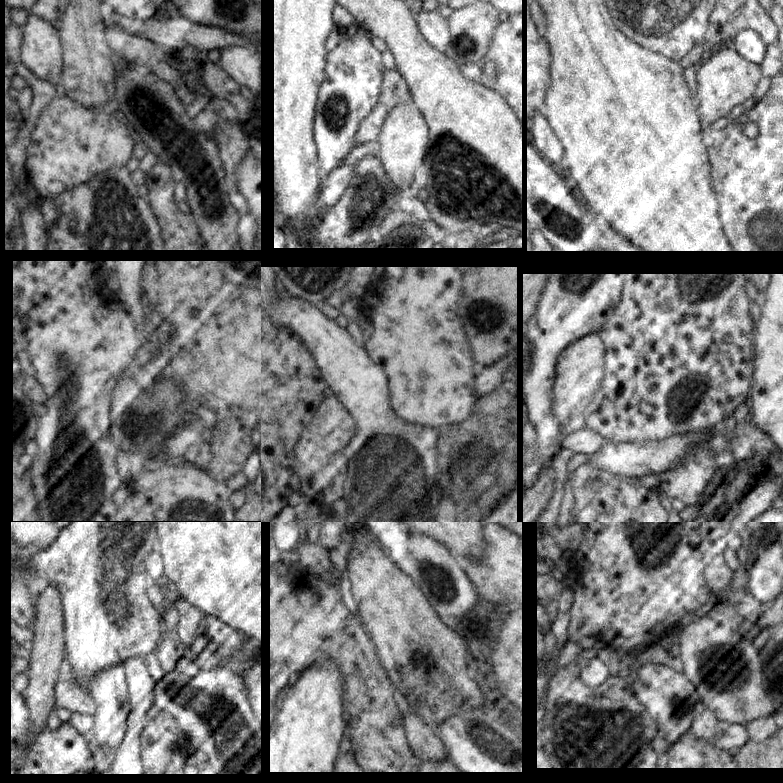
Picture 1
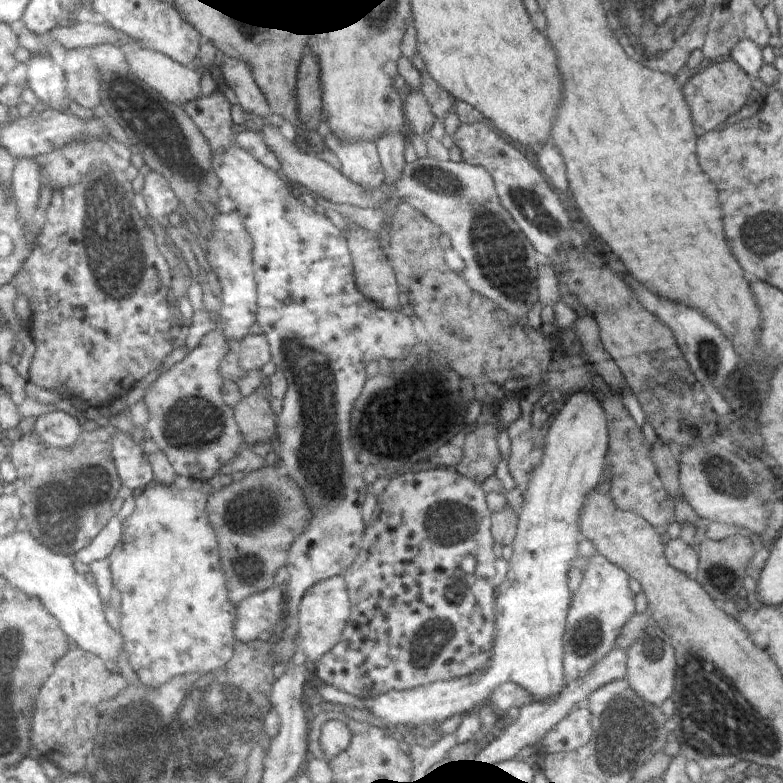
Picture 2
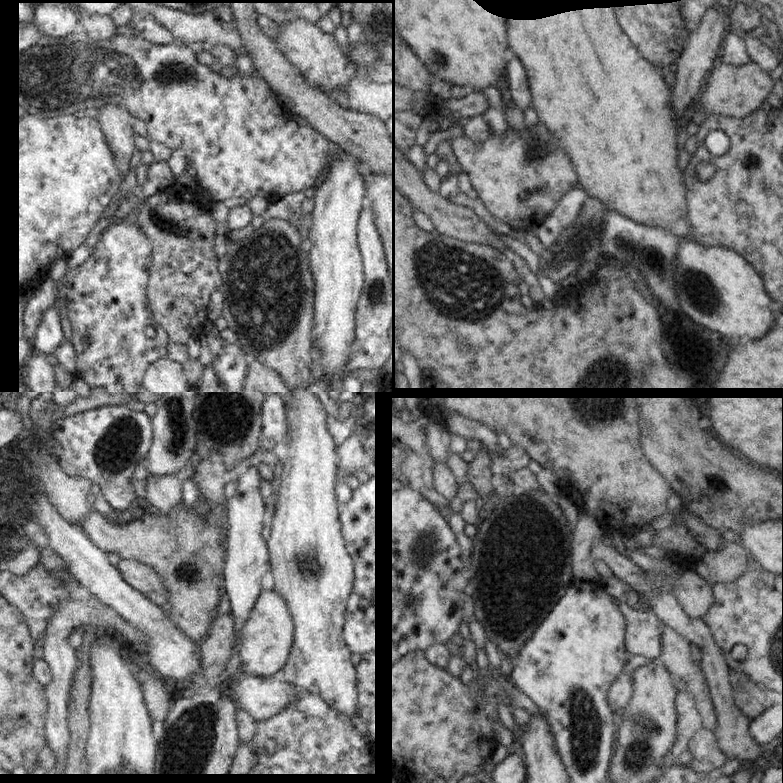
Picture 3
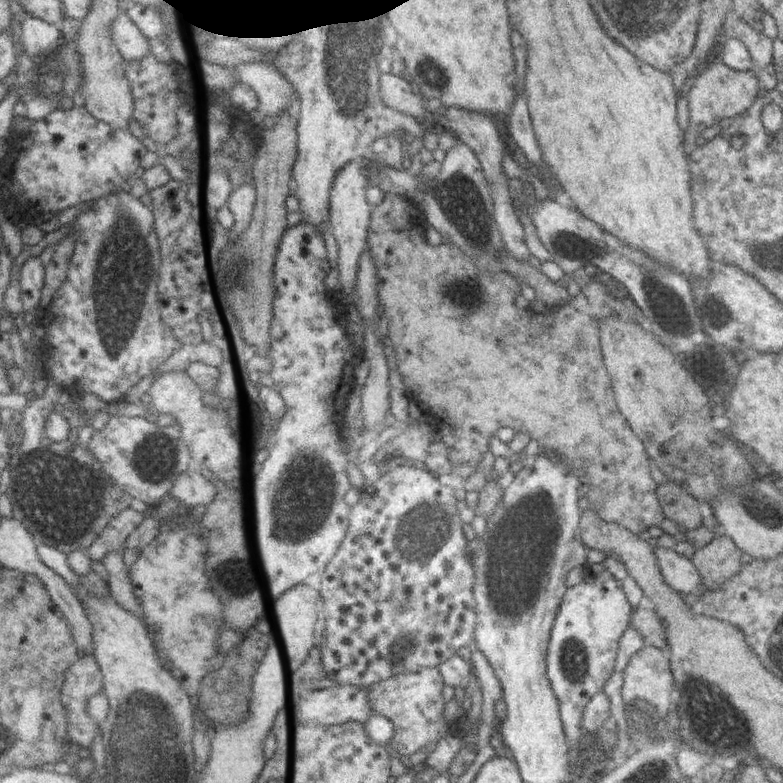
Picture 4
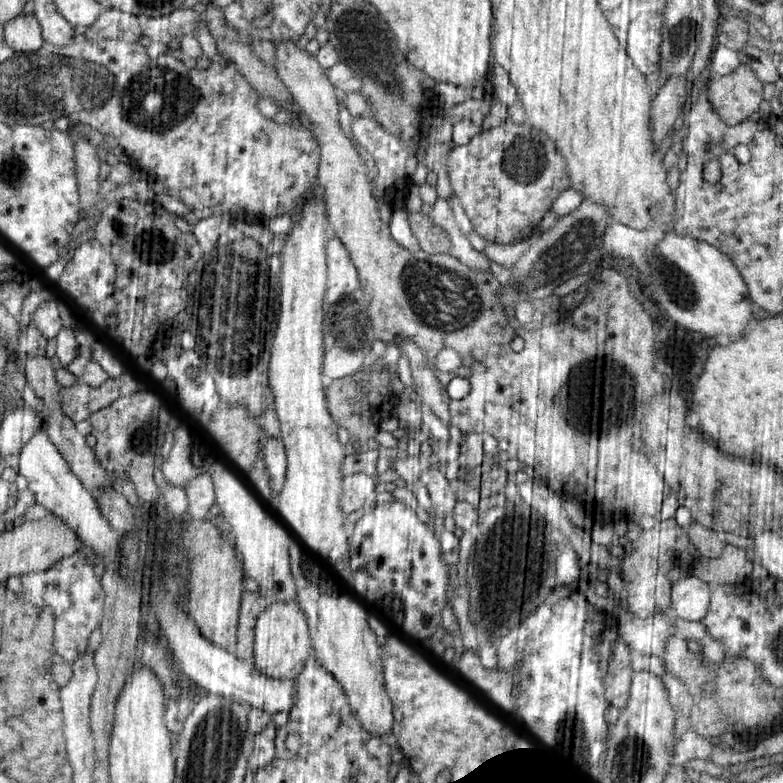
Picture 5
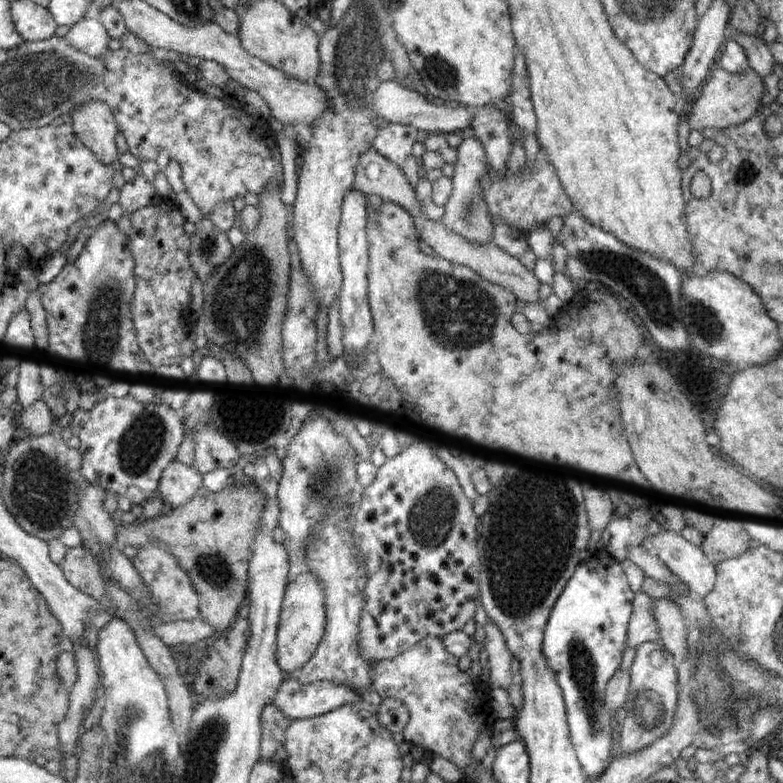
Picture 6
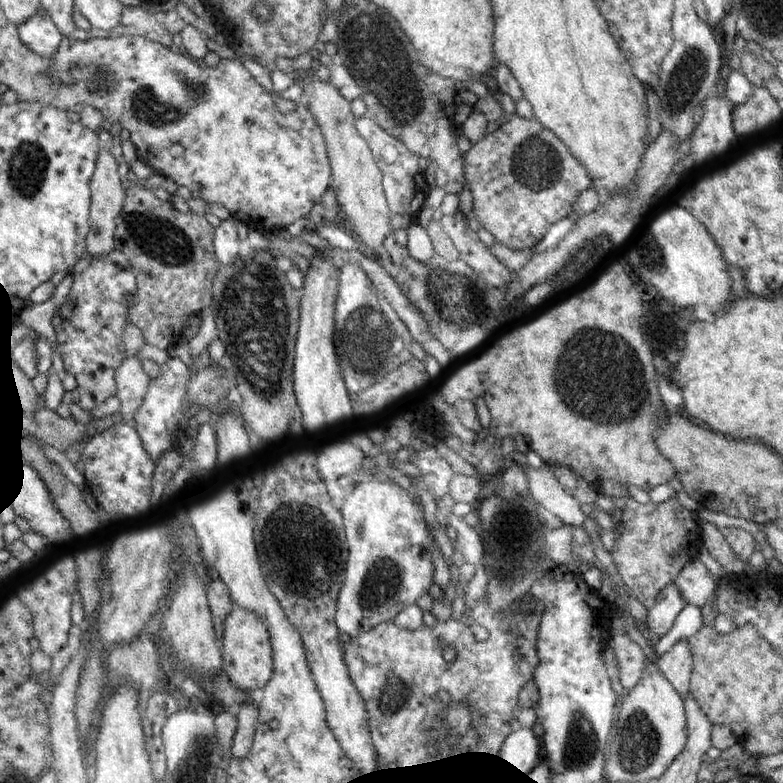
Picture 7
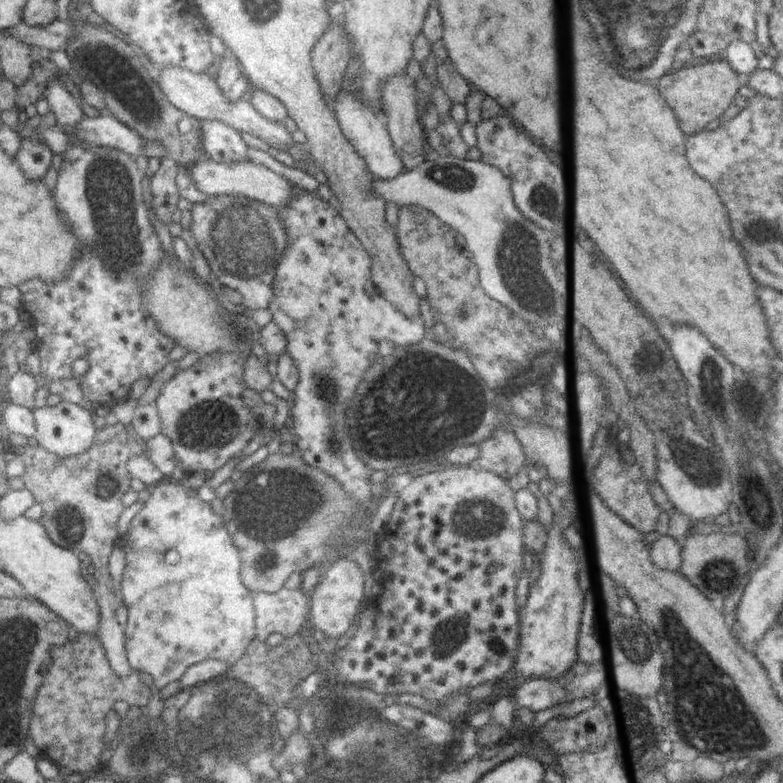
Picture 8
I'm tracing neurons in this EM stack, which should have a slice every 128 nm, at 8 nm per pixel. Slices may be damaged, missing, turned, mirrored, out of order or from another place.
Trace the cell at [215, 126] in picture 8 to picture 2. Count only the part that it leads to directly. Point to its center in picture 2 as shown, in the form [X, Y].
[321, 332]

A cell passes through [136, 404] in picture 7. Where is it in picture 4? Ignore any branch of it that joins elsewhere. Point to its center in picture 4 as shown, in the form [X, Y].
[206, 432]

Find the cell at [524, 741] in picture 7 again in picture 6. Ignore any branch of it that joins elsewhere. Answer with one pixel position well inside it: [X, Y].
[511, 764]

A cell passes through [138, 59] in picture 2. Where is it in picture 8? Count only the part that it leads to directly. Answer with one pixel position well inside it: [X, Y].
[198, 95]

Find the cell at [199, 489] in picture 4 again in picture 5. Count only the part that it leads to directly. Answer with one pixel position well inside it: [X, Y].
[200, 490]

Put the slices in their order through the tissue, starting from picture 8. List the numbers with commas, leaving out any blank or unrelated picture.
8, 2, 1, 4, 6, 3, 5, 7

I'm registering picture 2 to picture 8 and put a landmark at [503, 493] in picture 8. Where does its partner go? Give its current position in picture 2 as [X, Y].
[481, 495]

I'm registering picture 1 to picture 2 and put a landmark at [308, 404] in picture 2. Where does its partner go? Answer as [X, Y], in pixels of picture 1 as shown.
[60, 402]

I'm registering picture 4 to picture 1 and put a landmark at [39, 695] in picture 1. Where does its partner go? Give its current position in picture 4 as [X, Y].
[278, 183]

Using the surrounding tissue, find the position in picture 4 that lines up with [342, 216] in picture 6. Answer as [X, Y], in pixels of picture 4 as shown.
[335, 203]

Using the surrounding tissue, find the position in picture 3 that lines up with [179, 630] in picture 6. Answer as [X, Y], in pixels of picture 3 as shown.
[159, 633]

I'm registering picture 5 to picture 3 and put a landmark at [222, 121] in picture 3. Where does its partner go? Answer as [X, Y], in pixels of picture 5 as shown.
[196, 127]

